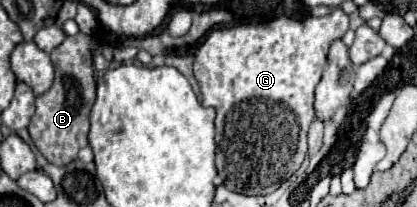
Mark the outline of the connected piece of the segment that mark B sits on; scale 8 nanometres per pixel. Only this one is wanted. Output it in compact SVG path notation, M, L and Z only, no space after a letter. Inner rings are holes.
M78 33L74 37L66 37L50 55L56 69L54 83L50 91L36 97L36 113L30 119L28 131L34 145L52 165L68 165L78 157L78 151L88 145L88 129L90 129L90 109L96 99L96 83L94 69L90 57L90 37Z

